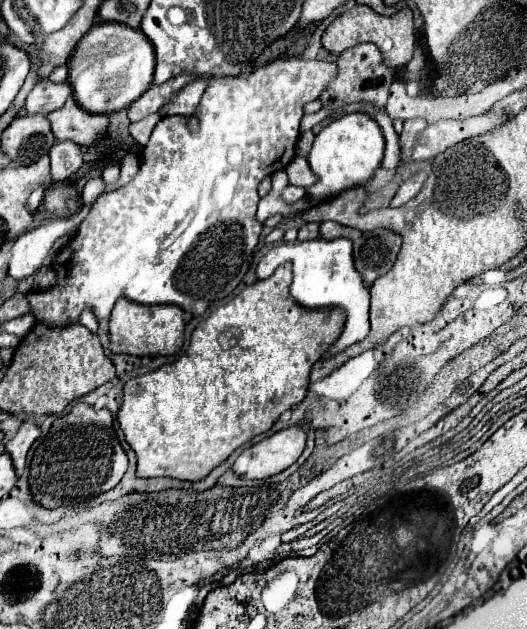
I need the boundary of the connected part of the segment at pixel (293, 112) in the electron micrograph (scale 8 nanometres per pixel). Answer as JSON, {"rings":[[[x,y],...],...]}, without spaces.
{"rings":[[[296,56],[290,58],[278,58],[266,66],[260,66],[258,70],[250,72],[250,74],[242,74],[236,78],[218,78],[218,76],[206,76],[208,88],[204,90],[204,96],[200,100],[200,106],[196,108],[196,118],[200,120],[200,128],[198,132],[190,132],[186,126],[186,116],[166,116],[162,118],[152,136],[150,142],[146,144],[144,152],[142,152],[142,160],[140,160],[140,170],[138,174],[122,188],[114,190],[114,192],[104,192],[98,196],[98,200],[92,204],[90,214],[84,218],[84,222],[80,224],[78,232],[74,234],[74,238],[70,240],[68,248],[64,248],[52,262],[52,268],[56,272],[56,286],[50,290],[42,290],[42,292],[28,292],[28,302],[32,306],[32,314],[36,316],[38,322],[44,324],[52,324],[52,326],[60,326],[60,324],[70,324],[70,322],[78,322],[80,312],[90,306],[96,314],[98,320],[108,320],[110,312],[116,304],[118,298],[126,296],[134,302],[140,304],[176,304],[182,310],[190,312],[190,314],[202,314],[212,302],[222,300],[224,296],[228,296],[244,278],[246,270],[248,270],[248,254],[254,252],[254,246],[258,244],[258,236],[262,232],[262,224],[256,220],[256,206],[258,206],[258,184],[264,176],[274,174],[276,170],[282,170],[288,166],[288,162],[294,158],[294,148],[296,148],[296,140],[298,140],[298,126],[302,120],[302,106],[310,100],[316,100],[320,96],[320,92],[324,90],[324,86],[332,80],[332,76],[336,76],[336,66],[332,62],[320,62],[320,60],[302,60]]]}

